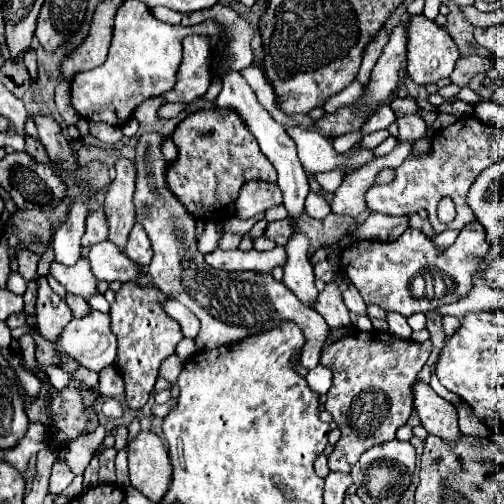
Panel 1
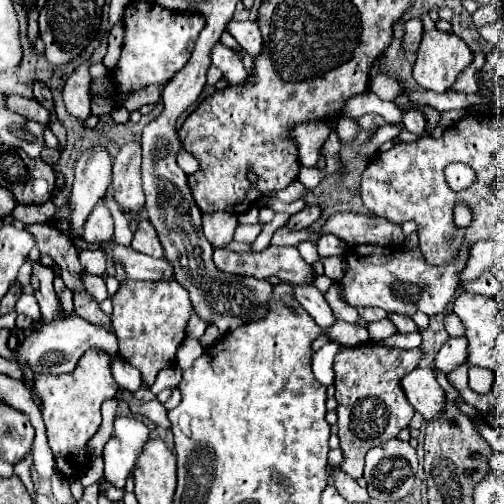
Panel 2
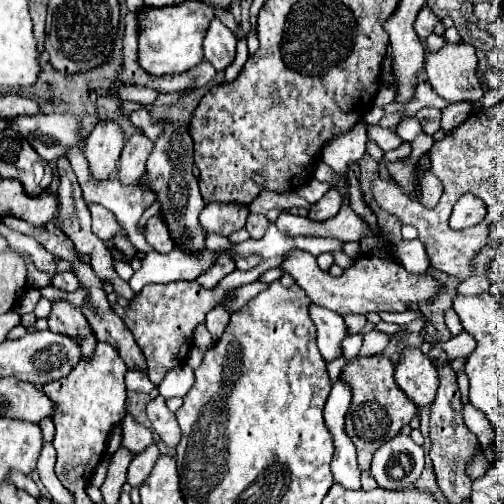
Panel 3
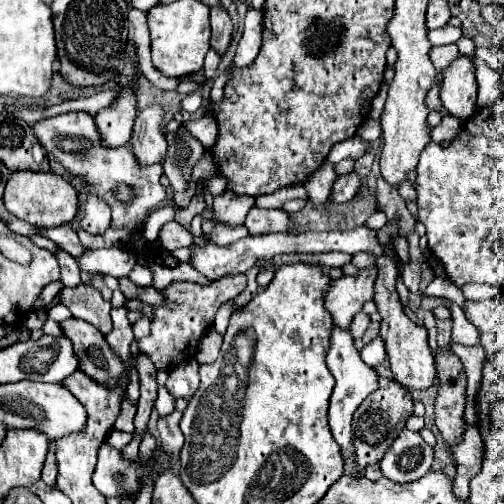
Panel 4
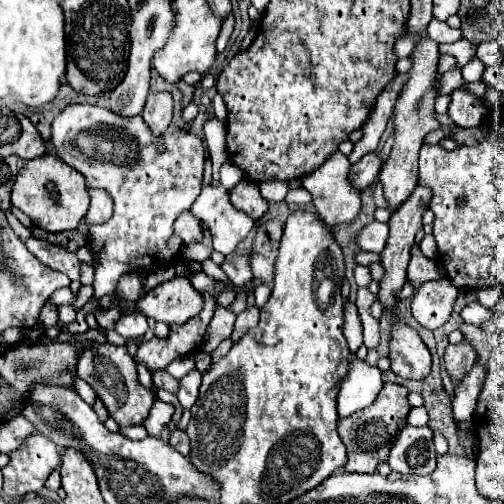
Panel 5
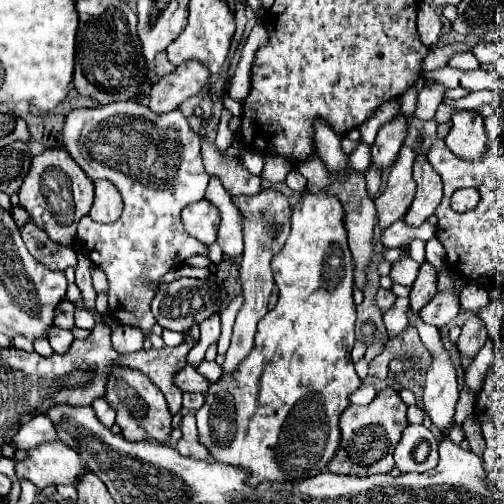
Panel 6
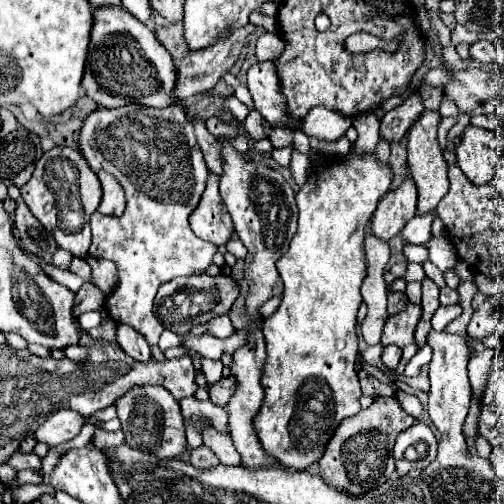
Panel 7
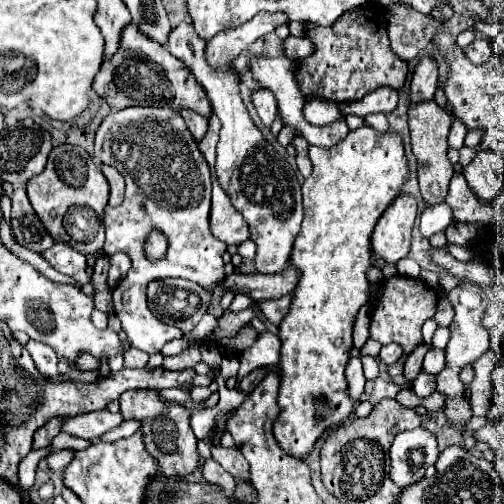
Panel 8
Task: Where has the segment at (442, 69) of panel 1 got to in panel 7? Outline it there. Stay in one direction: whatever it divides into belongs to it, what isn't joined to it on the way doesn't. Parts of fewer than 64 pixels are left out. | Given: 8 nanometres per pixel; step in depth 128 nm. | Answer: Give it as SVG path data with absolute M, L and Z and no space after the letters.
M470 124L460 134L460 142L454 146L454 154L458 166L470 178L470 182L480 186L494 176L494 166L500 156L500 144L494 132Z

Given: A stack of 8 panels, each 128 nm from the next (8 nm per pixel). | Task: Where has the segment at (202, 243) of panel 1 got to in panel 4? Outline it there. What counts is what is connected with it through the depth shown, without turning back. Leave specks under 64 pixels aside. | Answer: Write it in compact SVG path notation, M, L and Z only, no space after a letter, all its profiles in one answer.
M224 192L220 196L214 198L214 206L212 206L212 222L204 222L202 224L202 232L210 232L216 224L224 224L224 226L240 226L244 224L244 218L248 214L248 210L254 206L254 198L250 196L236 196L232 192Z

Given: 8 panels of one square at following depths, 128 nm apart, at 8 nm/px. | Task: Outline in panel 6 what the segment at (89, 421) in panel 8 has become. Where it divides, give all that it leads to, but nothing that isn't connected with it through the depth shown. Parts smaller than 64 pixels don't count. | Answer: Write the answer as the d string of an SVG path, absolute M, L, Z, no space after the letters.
M36 414L30 418L30 422L20 426L20 430L12 438L12 444L18 450L28 450L42 442L54 442L54 440L56 440L56 432L54 432L54 426L48 420L48 416Z

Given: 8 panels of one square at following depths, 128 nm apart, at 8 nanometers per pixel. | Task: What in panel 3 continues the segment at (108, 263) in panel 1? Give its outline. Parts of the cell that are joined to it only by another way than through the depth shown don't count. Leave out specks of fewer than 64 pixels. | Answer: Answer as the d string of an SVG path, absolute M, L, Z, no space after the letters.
M172 250L168 254L148 252L142 258L140 270L135 271L129 280L130 287L136 293L140 292L146 284L156 282L176 282L176 280L196 280L202 272L206 272L214 260L222 252L202 252L198 256L186 254L182 250Z

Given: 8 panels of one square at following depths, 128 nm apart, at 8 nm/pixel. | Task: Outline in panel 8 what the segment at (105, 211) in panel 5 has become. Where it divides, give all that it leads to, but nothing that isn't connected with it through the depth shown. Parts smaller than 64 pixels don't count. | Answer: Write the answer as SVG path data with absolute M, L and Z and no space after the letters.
M100 166L100 170L102 170L102 174L106 176L106 180L110 184L110 200L108 200L108 206L120 206L122 200L124 200L124 178L112 166Z

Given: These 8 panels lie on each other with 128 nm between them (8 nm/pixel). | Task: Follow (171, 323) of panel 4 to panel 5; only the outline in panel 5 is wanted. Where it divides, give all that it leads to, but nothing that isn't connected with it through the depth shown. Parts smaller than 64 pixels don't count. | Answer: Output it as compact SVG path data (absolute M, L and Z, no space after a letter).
M224 282L214 284L214 294L210 294L208 290L202 290L200 294L204 296L204 308L200 310L200 314L196 314L192 320L188 320L188 324L170 326L168 338L152 338L150 342L142 342L140 354L136 354L136 360L146 362L146 366L150 370L164 370L172 360L196 354L204 344L206 328L214 316L216 298L226 288L236 292L234 284L226 286Z

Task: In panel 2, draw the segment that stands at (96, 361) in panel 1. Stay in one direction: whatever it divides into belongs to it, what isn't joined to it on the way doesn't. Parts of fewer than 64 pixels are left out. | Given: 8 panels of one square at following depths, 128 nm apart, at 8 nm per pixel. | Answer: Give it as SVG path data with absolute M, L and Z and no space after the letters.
M72 314L66 320L56 320L50 324L42 324L38 332L30 334L18 348L18 364L30 364L34 372L44 372L44 374L68 374L76 368L80 356L84 356L88 350L98 350L108 356L118 354L118 340L116 336L106 330L104 326L96 326L76 314Z

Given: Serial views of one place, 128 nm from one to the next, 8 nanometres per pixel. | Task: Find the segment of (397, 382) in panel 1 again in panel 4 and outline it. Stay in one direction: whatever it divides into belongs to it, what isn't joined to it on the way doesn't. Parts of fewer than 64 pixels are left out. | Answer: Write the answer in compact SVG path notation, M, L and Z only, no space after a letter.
M380 376L378 390L372 392L360 404L360 408L354 412L354 418L352 418L352 440L354 440L356 462L360 470L364 470L366 464L374 464L384 456L392 440L396 440L400 430L406 426L406 420L412 416L412 412L414 412L412 394L404 386L396 384L396 380L388 380Z

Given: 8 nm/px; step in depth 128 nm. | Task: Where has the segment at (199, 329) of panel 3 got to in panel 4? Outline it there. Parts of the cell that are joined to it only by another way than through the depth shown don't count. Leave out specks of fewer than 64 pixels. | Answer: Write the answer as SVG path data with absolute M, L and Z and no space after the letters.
M210 328L210 330L200 338L198 354L196 354L198 364L212 364L212 362L218 358L220 346L222 346L222 336L220 336L214 328Z

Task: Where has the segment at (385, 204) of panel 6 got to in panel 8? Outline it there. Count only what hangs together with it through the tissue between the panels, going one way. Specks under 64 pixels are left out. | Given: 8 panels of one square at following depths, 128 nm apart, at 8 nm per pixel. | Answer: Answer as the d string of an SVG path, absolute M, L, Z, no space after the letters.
M400 194L384 216L376 222L372 232L372 250L382 262L398 262L410 250L410 234L416 220L416 198Z

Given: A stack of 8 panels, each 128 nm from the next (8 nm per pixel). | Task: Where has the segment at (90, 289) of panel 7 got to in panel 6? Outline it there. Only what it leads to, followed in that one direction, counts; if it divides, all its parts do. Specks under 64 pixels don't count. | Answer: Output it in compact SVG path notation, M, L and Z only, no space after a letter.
M62 300L54 310L54 326L72 330L74 328L74 304L68 300Z

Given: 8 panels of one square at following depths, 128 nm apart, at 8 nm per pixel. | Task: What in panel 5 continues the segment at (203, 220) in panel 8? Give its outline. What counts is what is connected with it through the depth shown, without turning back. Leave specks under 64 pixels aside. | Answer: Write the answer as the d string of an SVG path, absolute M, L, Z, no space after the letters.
M74 104L66 106L52 122L52 132L50 132L50 142L54 150L58 152L60 160L78 170L84 178L88 188L100 188L106 190L112 200L114 200L114 214L108 222L90 226L88 240L90 246L100 254L98 262L94 264L96 268L96 278L94 278L94 298L102 298L104 294L112 294L116 288L116 280L132 270L142 270L142 268L158 268L166 260L172 260L182 242L174 234L172 224L180 212L188 210L194 200L200 194L200 184L202 184L202 172L204 172L204 144L198 136L184 132L176 126L168 126L168 130L162 136L162 142L166 150L160 154L154 148L154 138L150 130L146 128L142 116L122 118L116 116L114 112L90 104Z

